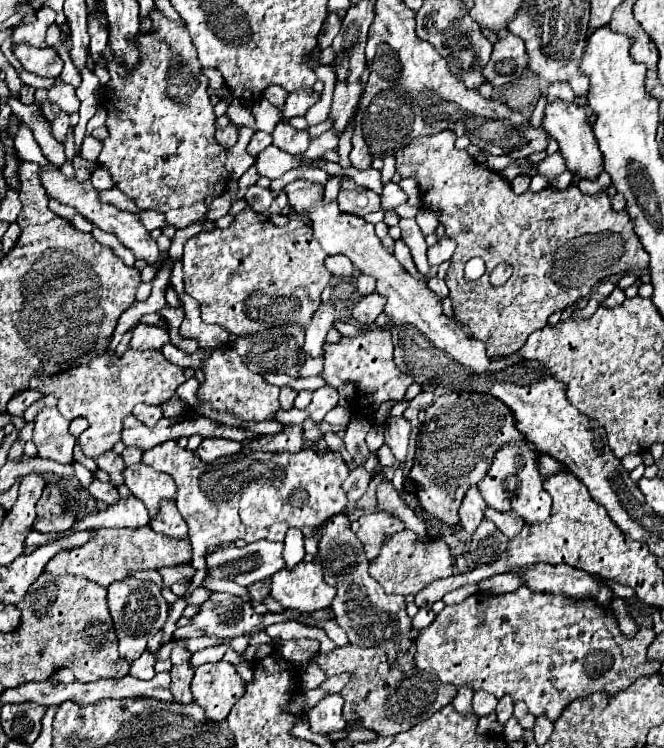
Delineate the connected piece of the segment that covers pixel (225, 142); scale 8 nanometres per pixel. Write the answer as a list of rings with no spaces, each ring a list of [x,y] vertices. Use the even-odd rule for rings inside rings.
[[[229,124],[229,126],[221,128],[221,130],[217,130],[215,136],[217,136],[217,142],[219,142],[221,146],[231,148],[231,146],[235,146],[235,142],[237,142],[237,138],[239,138],[239,128],[237,128],[235,124]]]

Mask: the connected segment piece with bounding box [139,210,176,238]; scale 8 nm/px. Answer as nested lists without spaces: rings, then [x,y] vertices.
[[[144,210],[139,213],[140,222],[151,231],[155,228],[160,228],[164,235],[169,238],[173,238],[176,229],[173,226],[170,226],[165,221],[165,215],[158,211]]]

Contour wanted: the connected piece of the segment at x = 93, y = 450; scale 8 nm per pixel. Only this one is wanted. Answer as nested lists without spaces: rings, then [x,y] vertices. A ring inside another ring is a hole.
[[[127,348],[121,356],[117,356],[115,352],[105,352],[101,358],[93,358],[89,366],[73,366],[61,374],[45,374],[45,378],[31,378],[29,388],[57,396],[57,410],[65,418],[83,416],[89,420],[91,426],[79,436],[79,444],[85,456],[97,458],[121,440],[123,418],[131,414],[135,404],[145,402],[159,406],[165,400],[173,398],[175,390],[185,380],[185,368],[165,360],[161,350]]]

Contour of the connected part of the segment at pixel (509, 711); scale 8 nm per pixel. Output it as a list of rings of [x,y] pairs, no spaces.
[[[505,694],[505,696],[499,700],[495,712],[497,712],[497,720],[499,720],[501,724],[505,724],[505,722],[513,716],[513,700]]]

